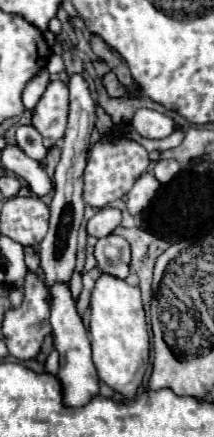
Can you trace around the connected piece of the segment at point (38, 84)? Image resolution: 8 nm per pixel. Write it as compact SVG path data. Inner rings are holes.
M42 70L42 72L38 72L38 76L34 76L34 80L30 80L30 84L26 84L26 88L22 92L22 104L26 110L32 110L36 106L36 102L44 94L48 82L50 82L48 70Z

